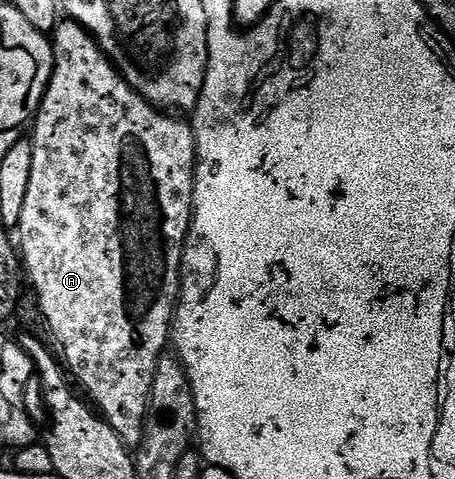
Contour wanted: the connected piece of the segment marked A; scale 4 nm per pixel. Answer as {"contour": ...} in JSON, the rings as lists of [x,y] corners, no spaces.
{"contour":[[[62,20],[57,23],[57,29],[51,35],[53,44],[53,74],[49,77],[49,87],[45,89],[45,99],[41,102],[41,109],[35,115],[35,121],[32,123],[33,135],[31,141],[33,143],[33,159],[31,160],[31,185],[27,187],[27,201],[23,203],[23,216],[16,226],[16,233],[21,233],[21,242],[19,238],[19,254],[23,259],[23,270],[33,281],[31,286],[32,293],[36,294],[39,304],[43,308],[43,316],[47,316],[47,324],[50,332],[53,333],[56,345],[61,345],[61,350],[65,353],[63,362],[66,367],[85,385],[87,393],[93,397],[92,405],[99,411],[100,417],[104,418],[109,423],[111,429],[119,435],[121,441],[126,447],[135,448],[140,444],[141,438],[145,435],[145,414],[149,411],[149,393],[151,392],[151,384],[153,383],[153,373],[157,367],[157,361],[161,359],[162,354],[166,353],[167,347],[171,342],[171,331],[173,329],[173,316],[177,312],[177,299],[181,297],[181,257],[185,251],[185,241],[189,235],[189,226],[193,222],[193,177],[197,174],[197,145],[195,144],[195,136],[193,135],[193,127],[188,121],[185,122],[184,117],[174,116],[172,113],[166,112],[156,106],[152,106],[139,91],[133,89],[125,77],[122,76],[120,70],[109,61],[109,57],[101,51],[101,45],[98,44],[96,38],[89,31],[83,29],[78,22],[72,20]]]}

